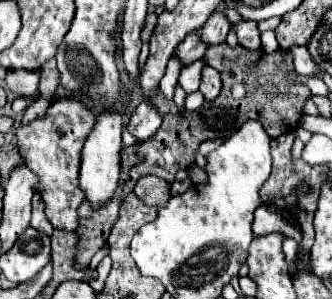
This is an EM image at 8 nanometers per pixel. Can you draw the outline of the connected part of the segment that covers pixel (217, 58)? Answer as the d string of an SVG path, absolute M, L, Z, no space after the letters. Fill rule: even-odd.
M226 42L222 44L214 44L210 46L208 54L204 56L206 62L210 66L214 66L220 76L222 76L222 92L216 100L212 102L204 102L196 112L184 112L182 116L180 114L174 114L174 116L164 116L164 122L162 126L158 128L158 132L146 140L146 142L140 142L140 144L134 144L134 146L128 146L122 150L122 162L120 162L120 180L118 180L118 188L114 192L114 196L100 208L100 210L94 210L90 206L88 200L84 200L78 208L78 216L80 216L80 228L76 230L78 236L82 238L82 250L78 250L78 266L88 266L90 264L90 258L102 248L104 240L108 238L110 234L110 228L114 226L116 218L118 218L118 208L122 204L122 200L134 190L134 182L142 176L148 176L148 174L154 174L154 176L160 176L164 178L166 182L174 182L176 178L176 172L180 168L188 168L192 162L194 162L194 152L198 150L198 146L206 140L218 140L218 138L228 138L230 134L234 134L246 120L258 120L262 122L266 134L270 134L270 138L278 138L282 136L284 132L290 132L298 126L300 118L302 118L302 106L306 102L306 98L310 96L308 88L306 86L300 86L300 88L292 88L288 92L284 92L284 72L292 72L294 70L294 58L290 56L290 52L278 48L276 52L268 54L264 52L262 48L258 50L250 50L250 48L244 48L244 46L228 46Z

